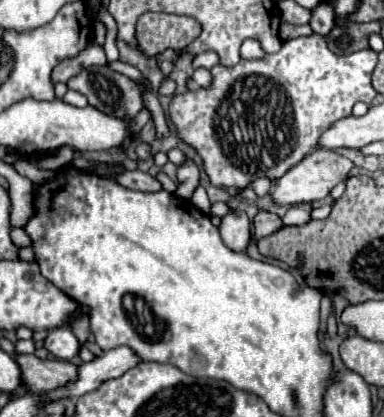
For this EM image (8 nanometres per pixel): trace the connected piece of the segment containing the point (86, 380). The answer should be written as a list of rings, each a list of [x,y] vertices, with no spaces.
[[[116,347],[106,351],[102,357],[96,357],[90,363],[80,363],[78,369],[78,379],[66,385],[64,389],[56,389],[52,393],[46,393],[52,399],[58,397],[82,397],[86,393],[96,391],[104,381],[108,379],[118,379],[126,371],[134,369],[142,359],[130,349],[130,347]]]

